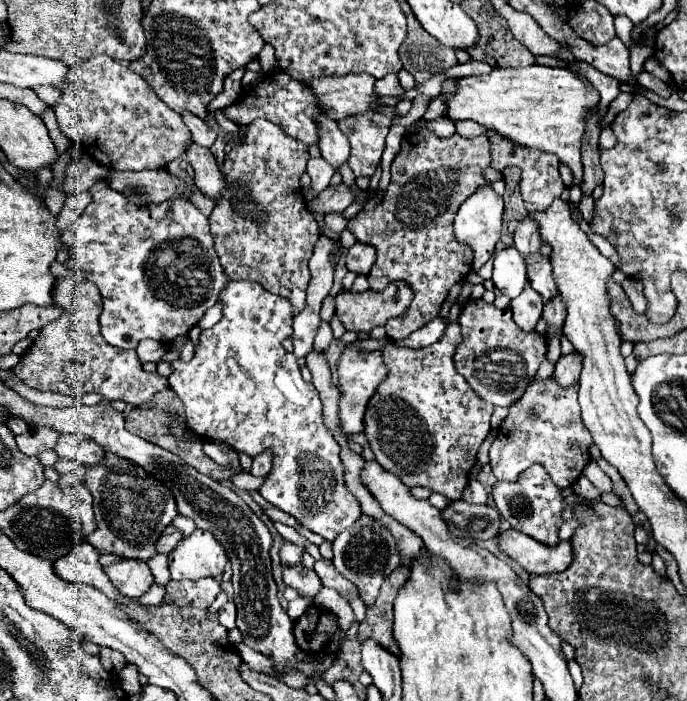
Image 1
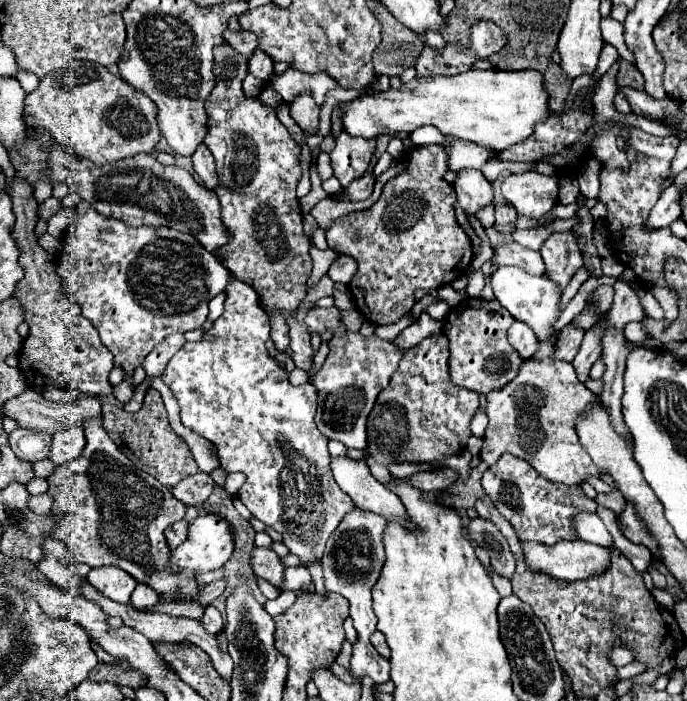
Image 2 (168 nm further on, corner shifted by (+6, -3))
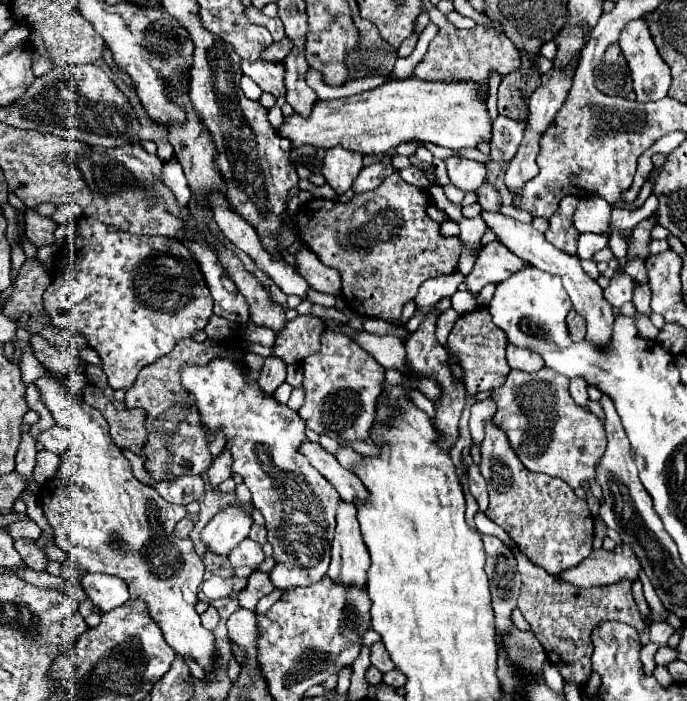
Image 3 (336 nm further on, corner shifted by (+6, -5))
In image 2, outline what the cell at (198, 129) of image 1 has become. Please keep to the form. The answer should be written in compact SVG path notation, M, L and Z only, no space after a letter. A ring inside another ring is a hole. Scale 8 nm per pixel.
M204 142L196 148L192 160L194 160L194 170L196 170L198 176L204 180L204 186L206 186L208 190L216 188L218 176L216 176L216 170L214 170L214 156L212 156L210 148L206 148Z

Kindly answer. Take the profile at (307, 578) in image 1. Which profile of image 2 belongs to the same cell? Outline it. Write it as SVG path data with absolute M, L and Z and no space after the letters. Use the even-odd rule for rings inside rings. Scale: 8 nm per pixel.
M254 548L252 550L252 566L256 576L266 578L270 584L274 584L276 588L282 586L284 582L284 564L278 558L278 554L274 550L266 550L266 548Z

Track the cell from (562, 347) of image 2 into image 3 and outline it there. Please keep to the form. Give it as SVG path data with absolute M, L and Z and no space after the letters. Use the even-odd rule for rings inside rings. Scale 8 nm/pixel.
M570 310L570 312L568 312L566 322L568 322L570 336L572 336L576 342L578 342L578 340L584 340L584 336L586 336L586 320L584 320L578 312Z

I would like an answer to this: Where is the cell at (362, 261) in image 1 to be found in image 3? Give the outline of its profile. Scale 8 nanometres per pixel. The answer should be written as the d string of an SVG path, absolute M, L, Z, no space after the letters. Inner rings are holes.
M300 246L296 250L294 258L296 258L300 276L310 284L310 288L314 288L316 292L332 294L332 296L336 296L340 292L342 280L338 278L338 272L330 270L328 266L322 266L322 262L318 262L318 258L314 258L314 254L310 254L310 248Z

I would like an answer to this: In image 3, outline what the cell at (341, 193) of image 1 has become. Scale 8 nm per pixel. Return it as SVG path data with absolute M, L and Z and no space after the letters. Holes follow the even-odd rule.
M374 162L374 164L370 164L370 166L366 166L360 174L358 174L358 178L354 180L354 192L368 192L368 190L374 190L374 188L378 188L380 184L382 184L382 180L386 178L386 176L390 176L390 174L394 174L394 172L398 172L392 164L382 164L382 162Z

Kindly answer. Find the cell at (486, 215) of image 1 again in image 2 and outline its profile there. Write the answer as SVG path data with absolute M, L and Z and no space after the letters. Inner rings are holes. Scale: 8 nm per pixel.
M472 168L460 170L460 176L456 178L454 188L458 194L460 208L470 216L476 216L482 208L494 202L492 186L478 170L472 170Z

